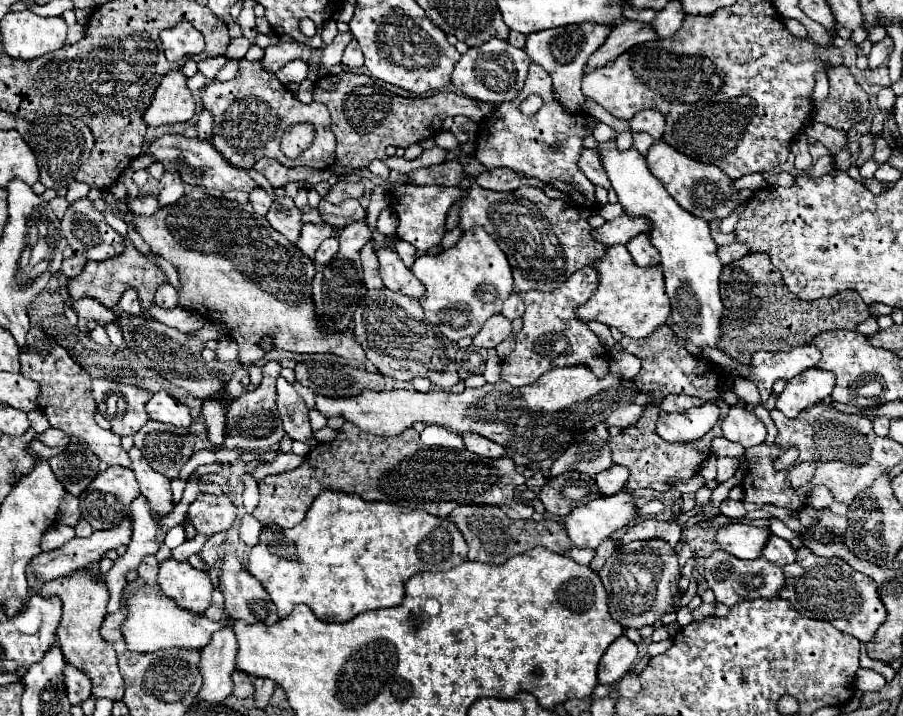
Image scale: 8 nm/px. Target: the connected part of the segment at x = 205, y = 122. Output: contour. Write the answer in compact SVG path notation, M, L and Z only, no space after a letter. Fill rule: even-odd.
M201 111L199 121L197 121L197 139L207 141L211 137L211 129L213 129L213 117L209 111Z

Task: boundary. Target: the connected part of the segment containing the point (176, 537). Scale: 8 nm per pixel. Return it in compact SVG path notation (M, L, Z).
M183 525L173 527L173 529L165 535L165 543L167 543L171 549L179 547L183 541L185 541L185 527L183 527Z

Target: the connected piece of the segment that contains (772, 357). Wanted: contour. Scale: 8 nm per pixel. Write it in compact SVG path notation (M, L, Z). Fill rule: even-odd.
M813 345L793 347L787 353L757 351L751 357L751 363L749 363L751 373L747 375L747 379L757 385L761 403L765 403L773 393L773 383L777 379L789 381L795 375L803 373L805 369L815 367L817 359L819 359L819 351Z

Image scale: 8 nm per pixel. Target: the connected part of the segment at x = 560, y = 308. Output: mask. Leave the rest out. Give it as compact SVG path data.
M591 265L577 271L567 279L565 285L553 291L527 291L519 297L525 303L523 315L523 329L515 339L515 349L507 357L507 365L501 365L501 379L513 387L529 385L539 379L543 373L555 367L573 367L573 365L587 365L595 377L605 377L609 371L609 355L607 349L599 343L597 335L579 319L575 319L577 305L583 305L593 291L597 289L597 271Z

